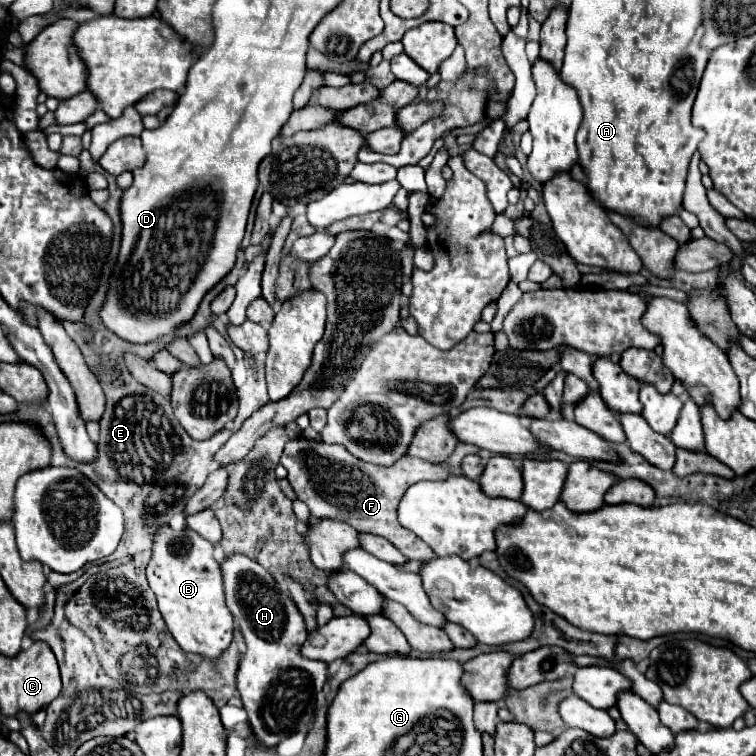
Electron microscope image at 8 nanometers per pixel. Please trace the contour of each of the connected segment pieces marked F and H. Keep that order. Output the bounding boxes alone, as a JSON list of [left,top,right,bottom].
[[280,433,450,561],[222,555,328,747]]

